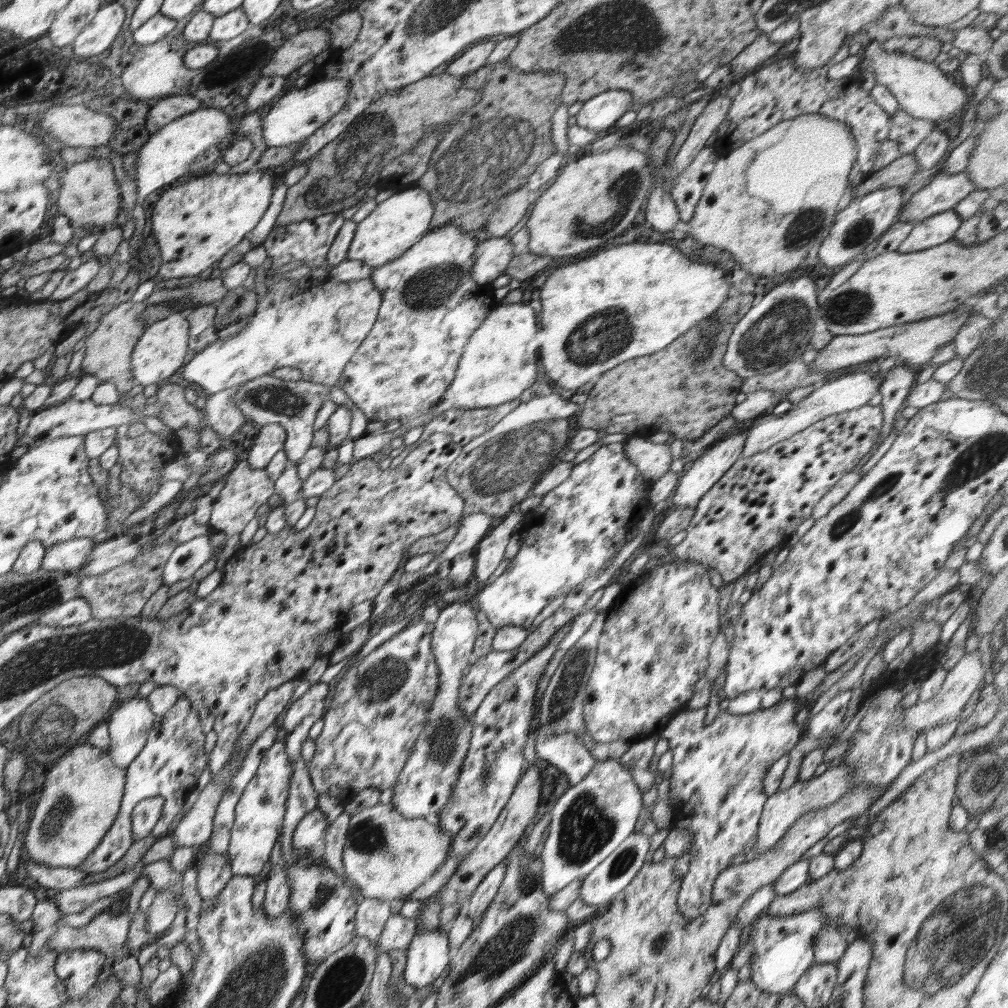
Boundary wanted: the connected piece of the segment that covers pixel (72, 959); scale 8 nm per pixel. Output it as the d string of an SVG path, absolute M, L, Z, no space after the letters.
M70 949L59 953L55 973L67 983L67 994L80 1000L90 992L106 958L98 949Z

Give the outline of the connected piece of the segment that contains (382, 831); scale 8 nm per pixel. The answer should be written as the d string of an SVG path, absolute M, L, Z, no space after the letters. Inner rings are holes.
M392 804L374 805L351 816L342 854L342 866L366 898L407 899L448 858L451 834L439 828L436 815L406 818Z

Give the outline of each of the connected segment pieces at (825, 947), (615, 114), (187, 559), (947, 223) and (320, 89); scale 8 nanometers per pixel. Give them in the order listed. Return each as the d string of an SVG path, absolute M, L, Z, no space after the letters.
M824 925L815 938L815 964L836 963L843 957L848 942L833 925Z
M609 90L584 102L584 106L576 114L576 125L590 131L605 131L631 107L631 92Z
M198 535L179 544L165 564L162 575L163 584L171 585L174 582L180 582L180 580L186 580L186 578L193 576L194 572L202 564L206 564L216 551L221 552L223 550L229 537L230 535L227 535L219 548L210 546L207 535Z
M954 209L925 218L915 223L914 230L908 234L907 238L904 238L897 252L916 253L950 241L956 234L961 221Z
M333 78L313 82L303 89L284 93L278 102L272 104L267 116L261 121L262 136L267 146L288 146L301 142L314 134L325 122L330 120L344 106L350 84L347 80Z

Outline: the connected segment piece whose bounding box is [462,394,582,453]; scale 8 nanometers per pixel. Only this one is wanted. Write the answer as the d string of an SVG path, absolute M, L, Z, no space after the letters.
M559 394L534 397L527 402L521 402L510 414L502 418L492 430L481 434L462 447L462 452L467 453L478 448L484 441L502 436L511 430L519 429L524 424L554 418L569 418L581 412L582 404L566 402Z

